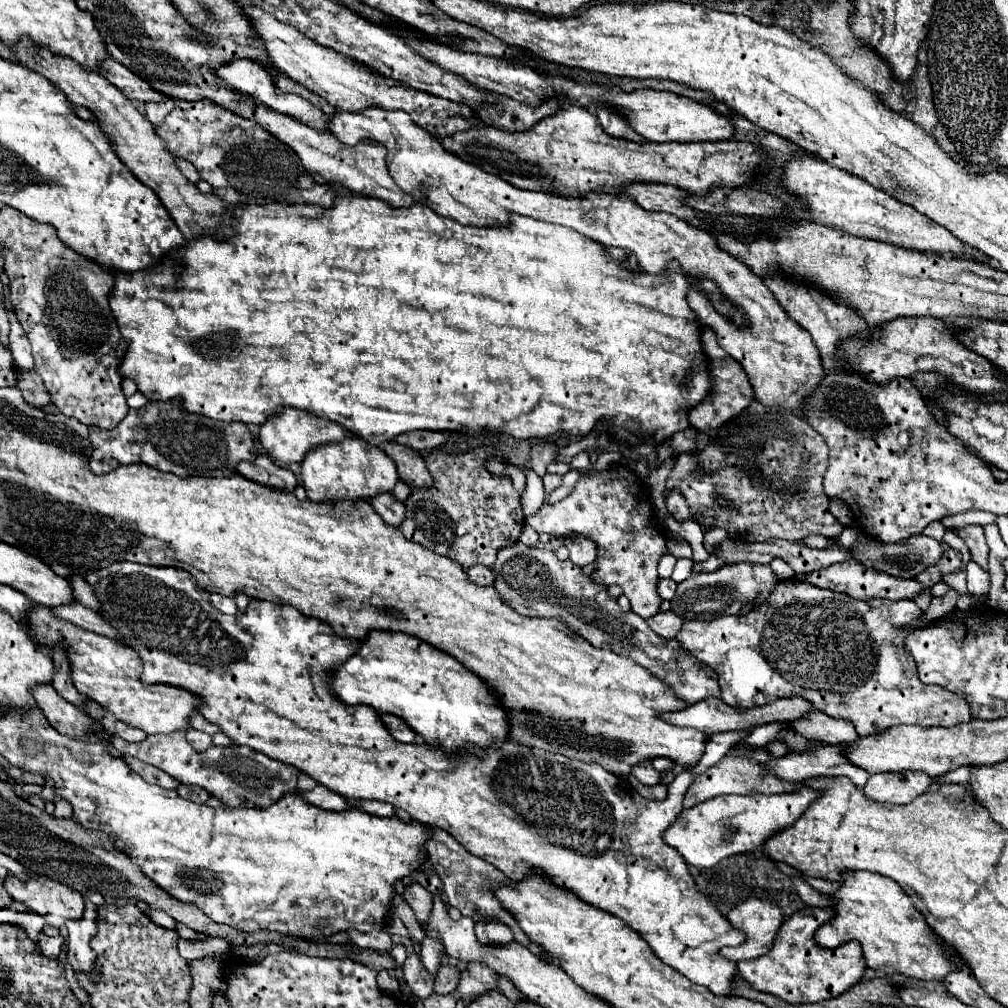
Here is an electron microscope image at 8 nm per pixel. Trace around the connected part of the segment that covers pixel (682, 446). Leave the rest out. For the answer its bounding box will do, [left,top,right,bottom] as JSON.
[667,428,695,452]

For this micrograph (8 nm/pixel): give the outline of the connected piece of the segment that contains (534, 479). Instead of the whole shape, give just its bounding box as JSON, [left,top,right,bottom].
[521,469,545,521]

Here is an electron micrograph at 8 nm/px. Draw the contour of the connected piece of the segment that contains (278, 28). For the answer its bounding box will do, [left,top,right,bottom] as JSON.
[243,6,483,138]

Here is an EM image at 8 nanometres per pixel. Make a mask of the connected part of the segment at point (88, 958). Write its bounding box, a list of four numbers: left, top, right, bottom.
[67,902,101,982]

